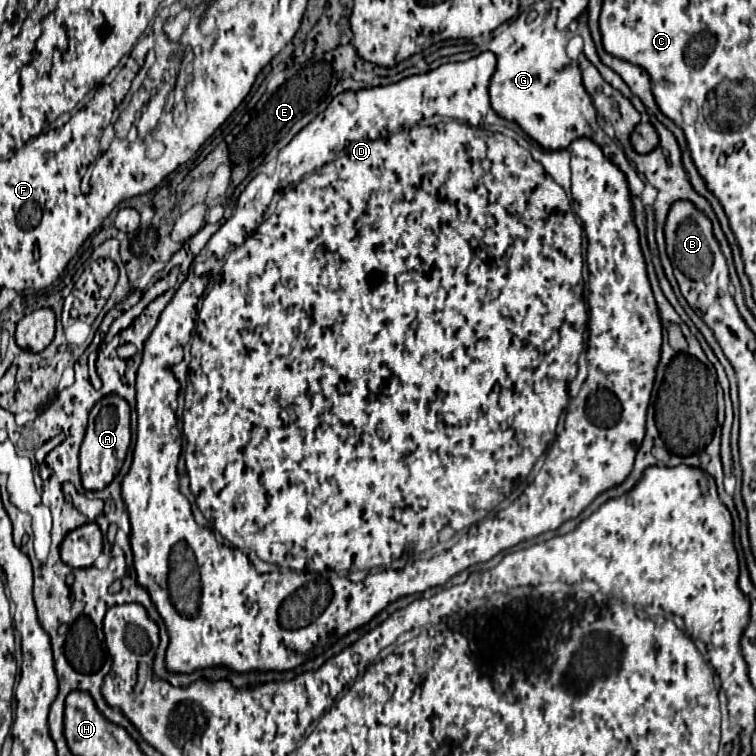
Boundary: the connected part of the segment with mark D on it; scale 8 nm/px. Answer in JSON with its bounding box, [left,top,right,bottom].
[122,51,662,673]

